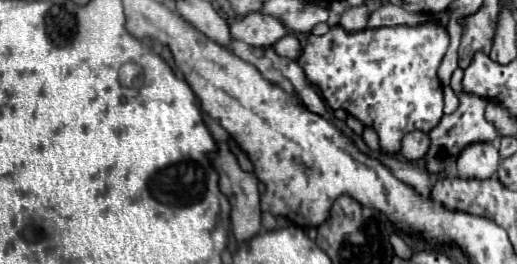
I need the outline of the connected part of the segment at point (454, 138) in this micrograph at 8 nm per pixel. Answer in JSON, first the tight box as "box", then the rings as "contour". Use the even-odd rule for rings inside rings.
{"box":[424,69,498,175],"contour":[[[456,69],[456,71],[452,73],[452,81],[450,81],[450,87],[452,87],[452,89],[456,91],[456,95],[460,97],[460,107],[458,107],[458,111],[450,113],[450,115],[444,115],[444,117],[440,119],[440,125],[436,125],[436,129],[432,129],[432,131],[428,133],[428,137],[430,137],[430,147],[428,147],[428,153],[426,153],[424,161],[426,161],[428,173],[434,173],[434,175],[438,175],[438,173],[444,173],[444,175],[450,173],[452,165],[454,165],[456,159],[458,159],[458,153],[460,153],[462,149],[466,149],[468,145],[472,145],[472,143],[476,143],[476,141],[488,141],[488,143],[492,143],[492,141],[498,137],[494,125],[490,125],[490,123],[484,119],[486,101],[480,99],[480,97],[476,97],[476,95],[470,95],[470,93],[464,93],[464,91],[462,91],[462,75],[464,75],[464,71],[462,71],[462,69]]]}

